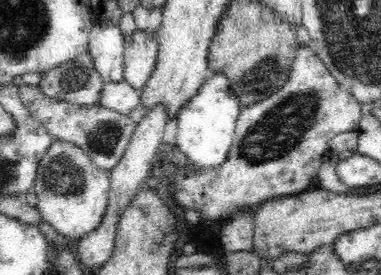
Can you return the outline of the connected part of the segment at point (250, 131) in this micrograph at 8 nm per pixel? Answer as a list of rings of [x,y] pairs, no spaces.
[[[302,45],[297,50],[287,82],[266,100],[243,107],[240,111],[226,161],[215,169],[203,169],[194,165],[180,168],[172,173],[166,189],[170,191],[171,198],[175,199],[178,207],[200,211],[204,221],[214,223],[226,219],[236,208],[252,208],[255,211],[266,199],[296,195],[311,189],[315,187],[324,155],[331,149],[330,140],[359,127],[362,119],[361,104],[351,92],[340,87],[338,80],[327,70],[316,53],[307,45]]]

